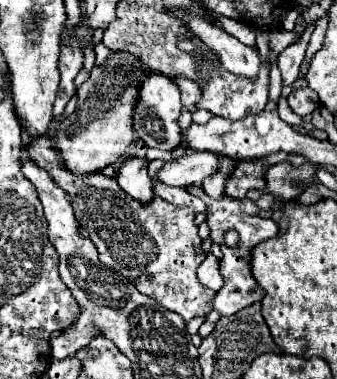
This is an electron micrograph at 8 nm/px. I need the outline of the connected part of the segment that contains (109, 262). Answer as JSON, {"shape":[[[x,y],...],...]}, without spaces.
{"shape":[[[23,133],[23,145],[29,149],[31,159],[71,195],[75,217],[83,227],[83,235],[91,237],[103,265],[119,271],[141,293],[153,297],[161,307],[179,313],[185,323],[195,317],[203,317],[213,309],[211,299],[215,297],[215,291],[205,289],[195,273],[205,259],[205,253],[193,223],[193,209],[175,207],[159,197],[155,197],[149,205],[141,205],[129,197],[115,179],[105,177],[103,173],[77,177],[59,163],[55,157],[53,141],[47,137],[31,141]]]}

